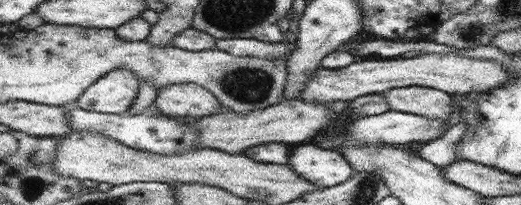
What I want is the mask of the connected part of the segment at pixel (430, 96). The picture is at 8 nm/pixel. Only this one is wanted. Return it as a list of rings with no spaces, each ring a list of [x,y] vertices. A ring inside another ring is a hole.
[[[392,88],[384,92],[384,98],[394,112],[442,120],[448,120],[452,114],[452,96],[436,88]]]

